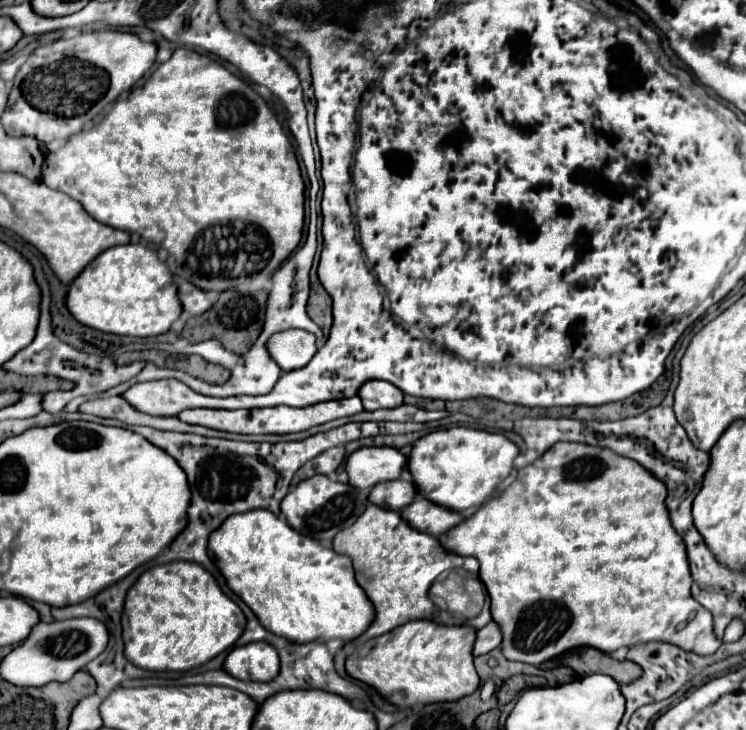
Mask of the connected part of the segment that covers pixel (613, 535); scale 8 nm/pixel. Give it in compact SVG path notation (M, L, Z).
M558 442L534 464L518 470L516 480L506 488L506 492L502 492L500 498L492 498L490 502L486 502L472 518L464 520L456 528L440 536L440 542L444 548L450 548L450 552L462 556L476 556L480 560L480 580L484 582L492 600L492 618L502 628L504 634L502 652L504 658L508 660L538 666L544 660L550 660L576 646L592 646L606 654L612 654L622 646L630 648L634 644L644 642L670 642L684 650L712 654L718 650L720 640L716 640L716 636L712 634L710 612L692 598L690 592L692 576L686 556L686 544L674 532L664 500L666 500L666 484L662 484L662 480L658 480L656 476L650 476L650 472L646 472L636 460L626 460L624 456L610 452L610 448L594 448L578 442Z

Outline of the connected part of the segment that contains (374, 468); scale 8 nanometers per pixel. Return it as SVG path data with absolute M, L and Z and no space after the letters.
M360 448L346 460L348 482L354 488L372 488L378 482L400 478L406 464L408 456L404 456L398 448Z

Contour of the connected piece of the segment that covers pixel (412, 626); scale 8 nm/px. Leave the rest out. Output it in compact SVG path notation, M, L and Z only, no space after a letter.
M410 620L378 638L358 644L354 654L346 660L346 672L374 686L398 706L410 708L418 702L458 700L472 694L480 684L472 656L474 640L476 630L470 626L442 626L434 620Z

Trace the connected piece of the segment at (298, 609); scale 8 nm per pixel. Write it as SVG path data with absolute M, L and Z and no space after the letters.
M252 510L230 516L218 530L210 534L208 554L214 558L230 590L250 606L260 624L276 636L286 636L290 642L310 644L314 640L342 640L346 644L362 636L376 616L374 604L370 604L364 588L354 578L354 568L348 556L338 554L332 548L324 548L320 542L314 542L308 536L302 536L300 532L292 530L284 518L268 510Z

